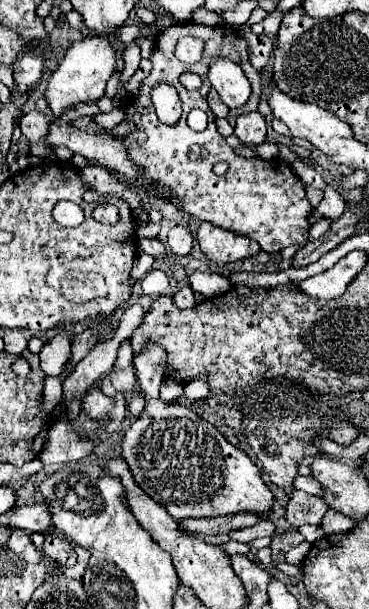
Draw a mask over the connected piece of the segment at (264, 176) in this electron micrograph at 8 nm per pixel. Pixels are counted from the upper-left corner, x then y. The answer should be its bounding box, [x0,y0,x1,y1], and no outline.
[114,22,312,252]

